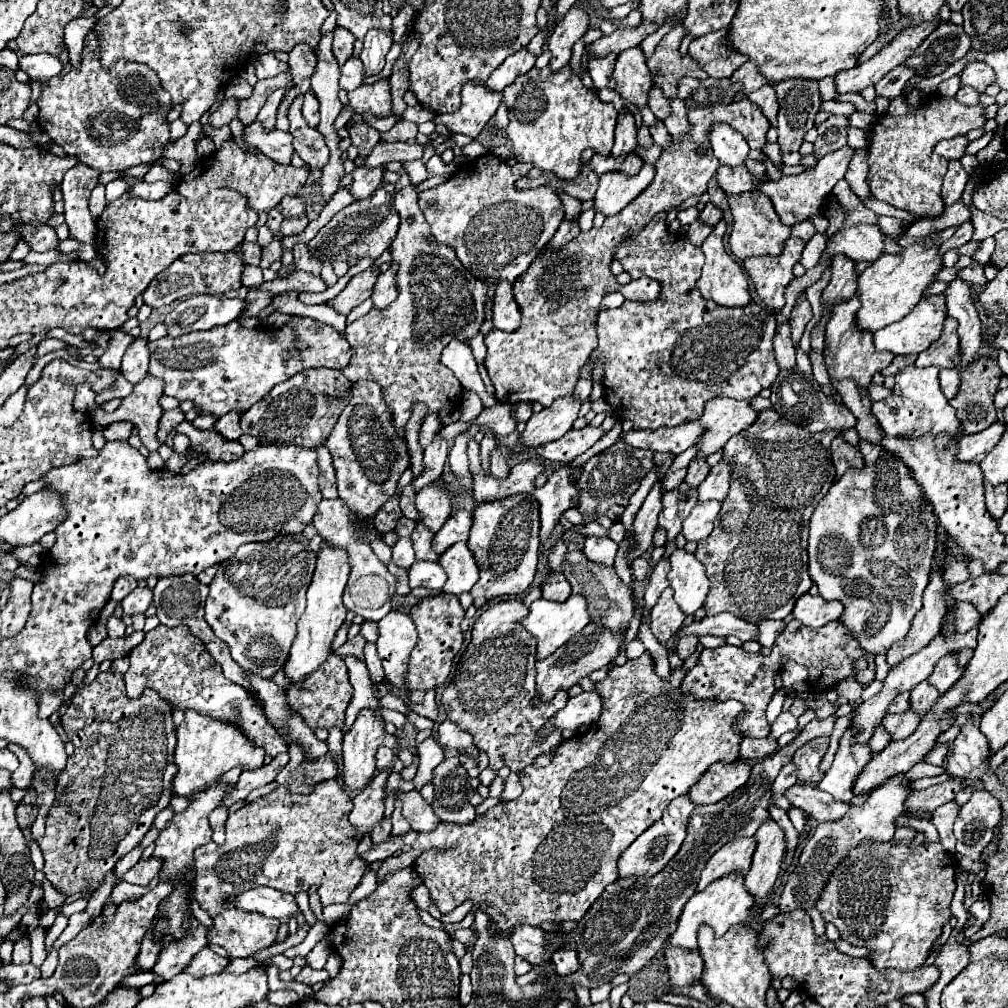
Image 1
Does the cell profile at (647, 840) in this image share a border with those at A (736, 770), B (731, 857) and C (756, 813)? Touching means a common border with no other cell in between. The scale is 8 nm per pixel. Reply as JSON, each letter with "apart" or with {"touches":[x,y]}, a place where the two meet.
{"A":{"touches":[691,800]},"B":"apart","C":{"touches":[671,858]}}

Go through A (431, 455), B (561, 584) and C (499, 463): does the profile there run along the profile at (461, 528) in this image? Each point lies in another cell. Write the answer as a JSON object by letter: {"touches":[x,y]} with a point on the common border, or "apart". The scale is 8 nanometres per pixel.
{"A":"apart","B":"apart","C":"apart"}

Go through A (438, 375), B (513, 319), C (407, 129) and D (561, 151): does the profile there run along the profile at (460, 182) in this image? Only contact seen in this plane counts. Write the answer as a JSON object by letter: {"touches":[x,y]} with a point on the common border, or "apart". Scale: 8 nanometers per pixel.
{"A":{"touches":[447,244]},"B":{"touches":[503,279]},"C":"apart","D":{"touches":[526,162]}}

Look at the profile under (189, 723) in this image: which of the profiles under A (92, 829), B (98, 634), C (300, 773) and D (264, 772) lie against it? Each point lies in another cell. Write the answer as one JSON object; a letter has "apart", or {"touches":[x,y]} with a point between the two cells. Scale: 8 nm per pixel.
{"A":{"touches":[174,763]},"B":"apart","C":"apart","D":{"touches":[253,769]}}

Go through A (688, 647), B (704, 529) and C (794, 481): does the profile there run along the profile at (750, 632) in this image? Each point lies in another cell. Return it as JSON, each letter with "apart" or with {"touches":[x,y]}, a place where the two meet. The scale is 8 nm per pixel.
{"A":{"touches":[690,633]},"B":"apart","C":{"touches":[733,614]}}

